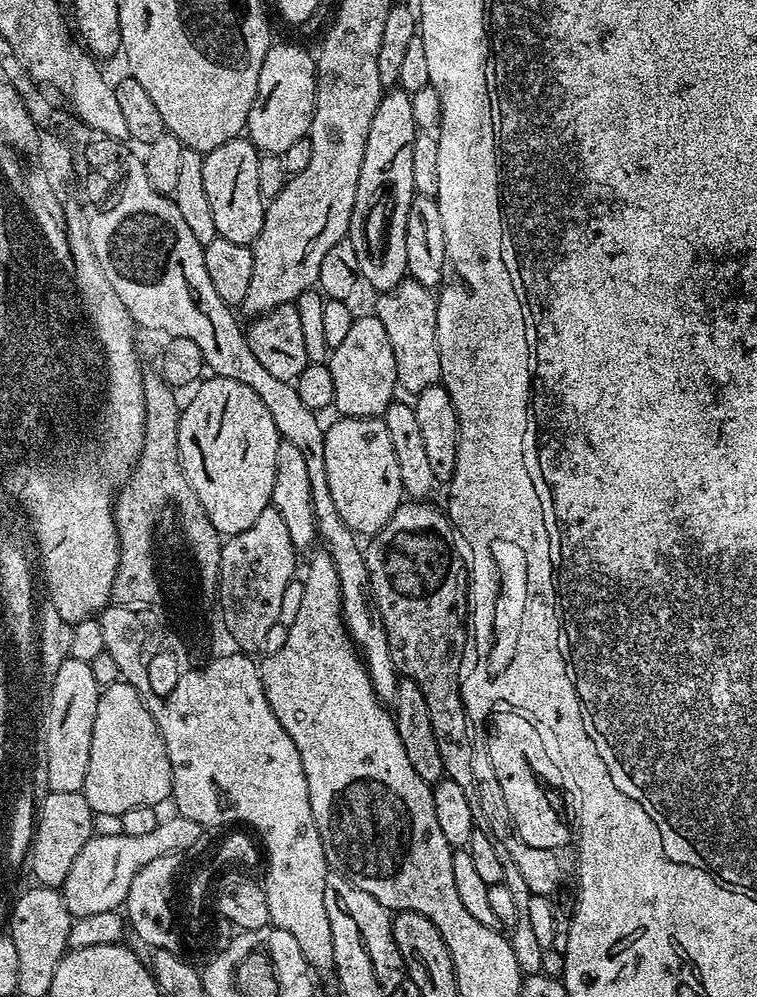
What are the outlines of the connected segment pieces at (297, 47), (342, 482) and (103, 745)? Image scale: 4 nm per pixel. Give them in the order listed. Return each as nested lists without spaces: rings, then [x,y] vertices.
[[[273,43],[266,54],[266,62],[262,62],[262,74],[258,74],[258,94],[254,98],[254,106],[250,106],[248,115],[247,139],[257,150],[264,154],[279,154],[290,150],[293,142],[305,139],[312,128],[314,106],[316,105],[316,57],[307,52],[300,44]]]
[[[340,416],[324,430],[324,445],[326,446],[326,482],[330,482],[330,495],[334,497],[334,507],[338,514],[342,514],[342,522],[350,526],[350,530],[364,538],[375,536],[386,522],[398,510],[398,506],[405,499],[405,492],[401,475],[398,470],[398,459],[395,458],[393,443],[390,442],[389,431],[383,419],[354,418]]]
[[[117,682],[101,691],[98,698],[98,714],[94,714],[94,738],[90,738],[90,770],[86,770],[84,797],[90,802],[93,813],[119,818],[134,806],[160,806],[172,794],[172,771],[162,734],[144,705],[144,700],[132,684]]]

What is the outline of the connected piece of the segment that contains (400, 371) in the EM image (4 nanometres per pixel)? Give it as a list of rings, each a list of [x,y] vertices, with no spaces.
[[[405,278],[398,287],[381,292],[375,297],[374,315],[382,322],[394,350],[396,382],[409,394],[426,390],[441,383],[440,351],[438,350],[438,314],[436,313],[437,293],[422,286],[422,282]]]

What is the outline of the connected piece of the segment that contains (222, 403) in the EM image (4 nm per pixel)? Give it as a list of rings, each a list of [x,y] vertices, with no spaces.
[[[209,375],[192,394],[192,401],[183,405],[178,426],[178,452],[181,455],[182,470],[205,514],[221,536],[237,536],[242,530],[250,530],[258,514],[262,514],[262,510],[271,505],[281,438],[274,426],[274,418],[270,418],[270,410],[262,406],[262,398],[258,398],[250,386],[234,382],[234,378]]]

